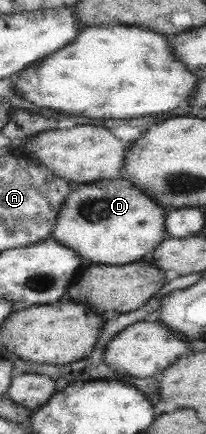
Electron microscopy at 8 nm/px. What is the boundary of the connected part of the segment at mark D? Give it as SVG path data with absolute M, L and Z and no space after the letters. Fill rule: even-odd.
M119 177L113 180L101 179L87 184L72 184L73 190L61 207L57 215L56 227L51 237L59 240L61 244L76 249L83 265L103 264L122 265L144 260L166 237L164 216L167 208L159 205L152 197L141 194L139 188L126 178Z

